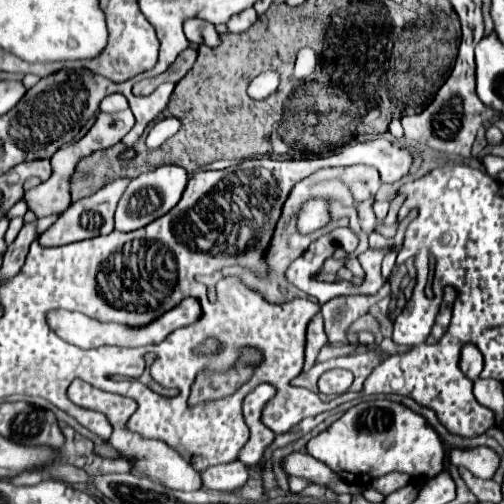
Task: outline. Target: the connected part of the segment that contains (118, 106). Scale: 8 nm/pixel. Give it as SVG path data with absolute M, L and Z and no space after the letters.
M108 95L102 103L100 103L100 111L106 111L106 113L112 113L112 111L122 111L122 109L128 109L128 99L124 95Z

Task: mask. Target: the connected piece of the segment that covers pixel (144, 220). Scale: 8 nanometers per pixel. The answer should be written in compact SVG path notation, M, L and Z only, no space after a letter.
M164 165L154 171L142 173L130 181L126 187L118 209L116 209L116 229L118 231L136 231L140 227L146 227L154 219L166 215L182 197L184 187L188 183L188 171L178 165Z

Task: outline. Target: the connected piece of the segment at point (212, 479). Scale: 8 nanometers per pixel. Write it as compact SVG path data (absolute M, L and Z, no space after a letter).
M236 461L236 463L230 463L230 465L210 467L204 473L202 483L204 483L204 487L214 489L214 491L230 491L230 489L236 489L242 483L246 483L246 479L248 479L246 465Z

